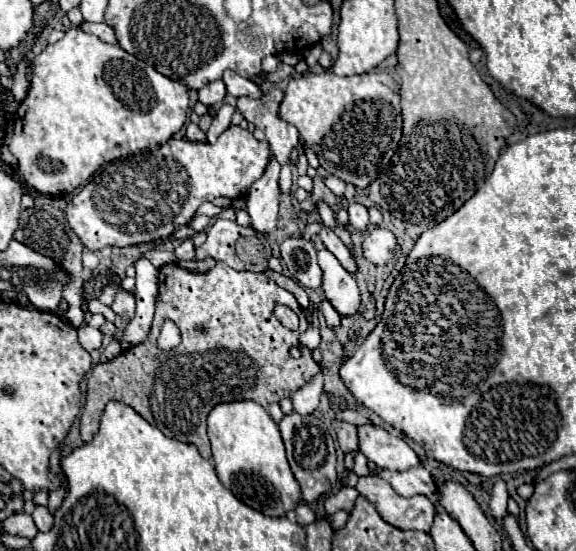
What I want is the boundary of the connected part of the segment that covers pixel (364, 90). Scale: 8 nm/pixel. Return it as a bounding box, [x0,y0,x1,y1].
[279,72,401,188]

